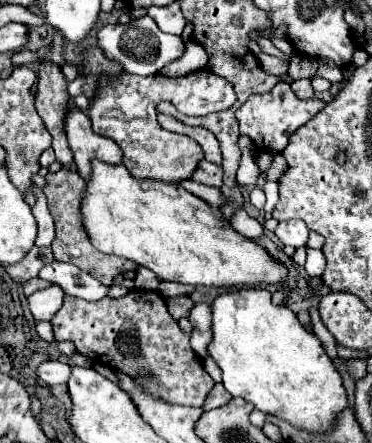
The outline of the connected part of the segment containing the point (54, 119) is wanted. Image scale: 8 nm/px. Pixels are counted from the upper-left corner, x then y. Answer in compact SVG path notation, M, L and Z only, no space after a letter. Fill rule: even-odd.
M39 63L39 79L35 91L35 109L45 127L53 135L53 151L61 165L73 165L73 153L65 135L65 117L69 113L67 81L53 63Z

